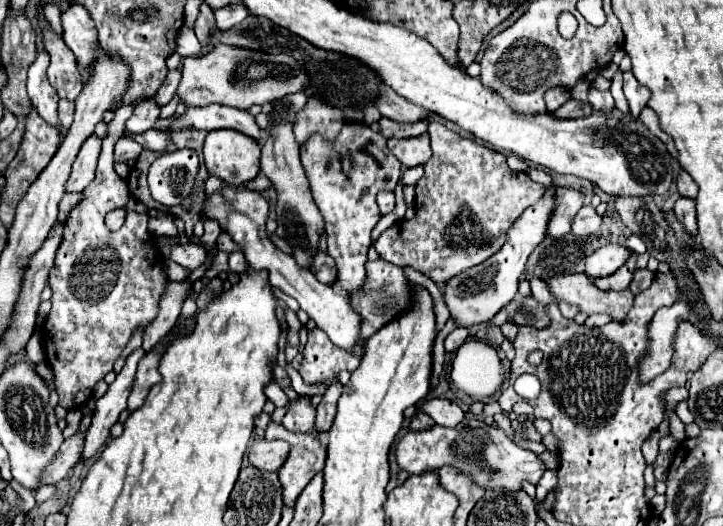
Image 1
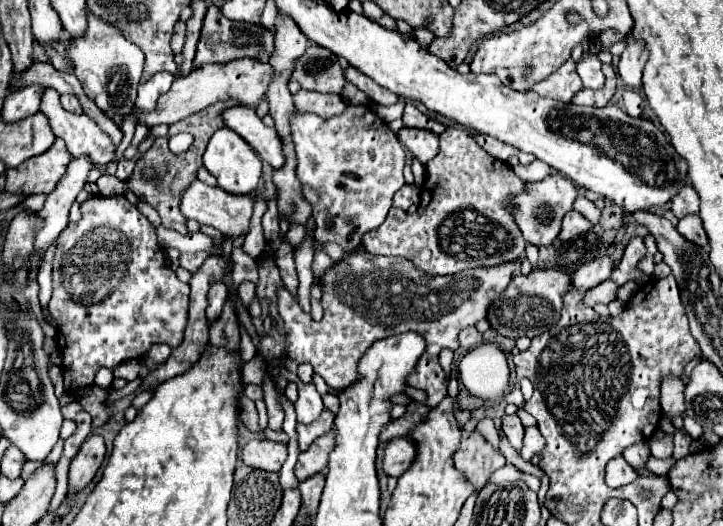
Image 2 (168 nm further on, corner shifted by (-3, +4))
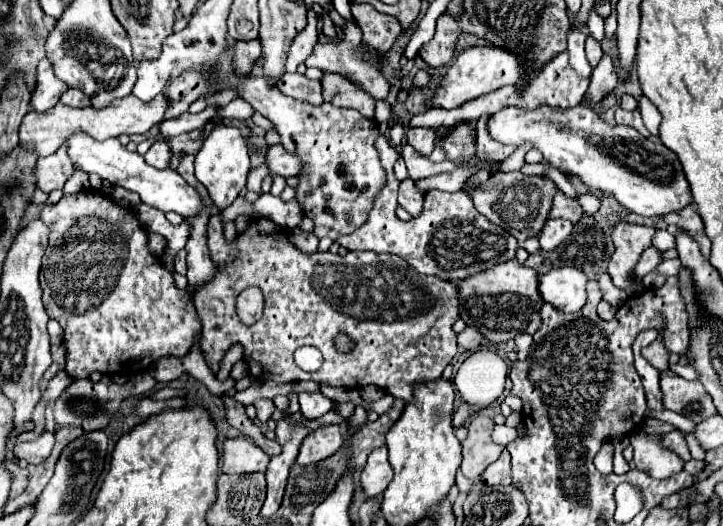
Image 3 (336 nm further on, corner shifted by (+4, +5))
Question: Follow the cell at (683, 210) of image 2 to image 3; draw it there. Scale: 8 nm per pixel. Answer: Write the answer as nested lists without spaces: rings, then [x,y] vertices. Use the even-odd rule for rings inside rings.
[[[687,205],[685,209],[679,209],[679,211],[675,211],[675,213],[663,215],[663,221],[665,221],[667,225],[677,225],[677,227],[687,229],[687,231],[691,231],[691,233],[703,229],[703,221],[701,221],[701,217],[697,215],[697,211],[695,211],[693,205]]]

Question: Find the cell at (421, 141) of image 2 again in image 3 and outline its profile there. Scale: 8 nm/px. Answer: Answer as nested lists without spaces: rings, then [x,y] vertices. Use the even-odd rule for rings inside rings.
[[[411,127],[405,137],[407,143],[413,145],[421,155],[431,155],[435,147],[435,131],[431,127]]]

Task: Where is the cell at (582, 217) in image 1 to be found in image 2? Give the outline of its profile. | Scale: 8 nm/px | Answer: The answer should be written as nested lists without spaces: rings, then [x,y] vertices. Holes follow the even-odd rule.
[[[570,210],[570,212],[564,216],[564,220],[562,220],[562,230],[560,230],[560,234],[558,234],[558,240],[568,242],[570,238],[574,238],[574,236],[578,236],[578,234],[588,232],[590,228],[592,228],[592,224],[590,224],[582,214],[578,214],[576,210]]]

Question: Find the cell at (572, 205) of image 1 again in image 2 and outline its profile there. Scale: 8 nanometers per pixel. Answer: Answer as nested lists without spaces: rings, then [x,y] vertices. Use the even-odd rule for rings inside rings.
[[[550,174],[540,182],[526,182],[526,190],[514,198],[510,198],[510,202],[506,202],[508,210],[514,210],[514,220],[518,222],[518,228],[522,230],[526,242],[534,244],[534,246],[548,246],[556,240],[558,232],[560,232],[560,224],[566,212],[572,210],[572,204],[578,196],[576,186],[564,178],[562,174]]]

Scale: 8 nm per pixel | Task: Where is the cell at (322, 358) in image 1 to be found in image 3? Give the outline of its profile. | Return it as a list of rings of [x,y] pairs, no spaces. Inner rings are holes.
[[[213,213],[209,219],[207,247],[211,249],[211,259],[221,267],[221,275],[213,281],[213,285],[203,285],[203,289],[199,289],[199,297],[195,297],[195,309],[203,323],[201,349],[213,373],[219,371],[223,353],[233,343],[241,343],[245,347],[243,359],[249,365],[249,373],[259,381],[273,379],[275,383],[293,383],[313,379],[331,387],[347,389],[359,389],[373,383],[393,397],[411,403],[413,389],[417,385],[431,383],[441,377],[443,369],[457,353],[457,333],[453,331],[453,323],[459,319],[459,297],[455,283],[421,275],[411,265],[407,265],[407,261],[395,255],[379,255],[373,251],[351,251],[347,255],[333,255],[327,251],[307,255],[279,233],[281,227],[273,225],[273,221],[255,219],[249,221],[247,229],[233,243],[227,243],[219,213]],[[249,285],[261,287],[265,295],[265,313],[255,325],[245,327],[235,313],[235,299]],[[217,301],[221,301],[225,307],[223,317],[217,317]],[[341,333],[353,341],[353,349],[347,353],[341,353],[335,347],[335,339]],[[301,345],[313,345],[321,349],[323,367],[319,371],[307,373],[295,365],[293,353]]]

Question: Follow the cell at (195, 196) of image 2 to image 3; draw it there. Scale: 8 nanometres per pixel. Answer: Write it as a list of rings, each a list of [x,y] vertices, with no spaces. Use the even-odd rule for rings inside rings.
[[[79,131],[73,133],[71,137],[67,137],[67,153],[71,157],[71,161],[75,163],[75,167],[83,169],[85,173],[97,173],[103,181],[111,183],[113,187],[125,187],[129,191],[139,193],[141,201],[163,211],[163,213],[179,213],[185,219],[197,217],[203,211],[203,199],[197,193],[195,187],[191,187],[177,171],[173,169],[155,169],[151,165],[145,163],[145,159],[139,153],[131,153],[127,151],[119,139],[107,139],[107,141],[97,141],[91,135]]]

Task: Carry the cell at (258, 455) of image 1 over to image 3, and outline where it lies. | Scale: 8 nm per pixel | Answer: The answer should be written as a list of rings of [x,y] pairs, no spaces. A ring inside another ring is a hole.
[[[227,439],[223,443],[223,471],[231,475],[265,471],[271,457],[249,439]]]

